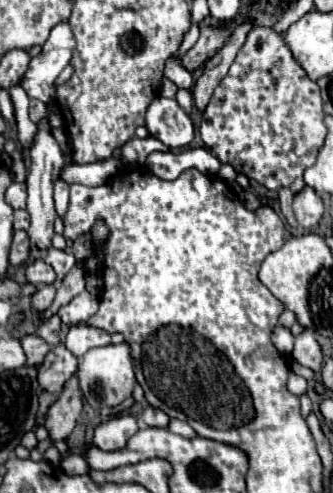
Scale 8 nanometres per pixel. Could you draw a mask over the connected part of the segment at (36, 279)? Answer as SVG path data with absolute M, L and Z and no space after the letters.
M35 260L33 264L27 266L27 282L31 284L53 284L55 282L55 272L49 264L45 264L43 260Z

